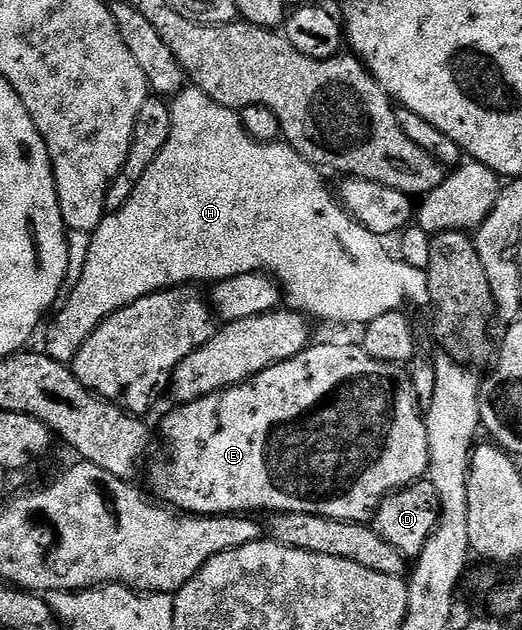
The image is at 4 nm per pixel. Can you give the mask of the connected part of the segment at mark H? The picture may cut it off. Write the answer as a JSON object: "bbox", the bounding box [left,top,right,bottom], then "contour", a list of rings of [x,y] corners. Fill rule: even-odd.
{"bbox":[45,85,431,364],"contour":[[[188,85],[182,92],[170,99],[171,107],[171,127],[169,128],[169,140],[165,140],[165,148],[161,148],[161,156],[149,164],[145,176],[133,188],[133,196],[125,200],[121,209],[108,213],[101,220],[101,224],[91,234],[91,243],[89,244],[89,254],[86,257],[84,271],[81,275],[80,283],[77,284],[76,291],[69,299],[61,312],[53,315],[51,327],[47,330],[47,346],[45,352],[53,360],[66,362],[68,364],[75,361],[77,352],[89,340],[100,322],[104,322],[113,312],[133,304],[150,294],[158,294],[161,290],[170,290],[186,286],[188,284],[199,284],[195,282],[207,282],[214,284],[224,282],[227,278],[235,276],[245,276],[246,274],[266,274],[273,276],[277,283],[286,305],[296,312],[302,312],[312,319],[324,318],[327,322],[359,322],[366,324],[377,320],[377,316],[385,316],[385,312],[394,310],[403,310],[406,302],[416,302],[417,305],[428,305],[431,293],[427,287],[426,281],[411,282],[417,278],[417,272],[412,266],[407,266],[398,257],[393,256],[383,247],[384,239],[380,235],[369,232],[355,218],[352,218],[343,208],[343,203],[327,187],[327,182],[322,178],[320,167],[313,165],[312,162],[306,162],[293,147],[288,146],[286,142],[280,140],[277,142],[258,142],[245,132],[243,121],[236,111],[225,108],[217,104],[205,92],[201,92],[196,86]]]}

